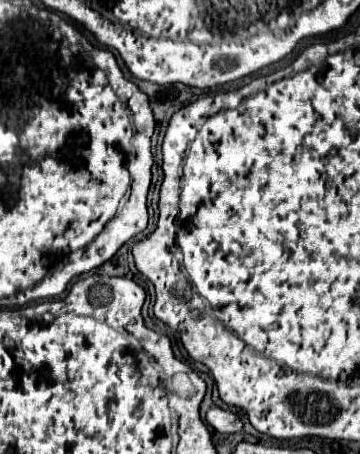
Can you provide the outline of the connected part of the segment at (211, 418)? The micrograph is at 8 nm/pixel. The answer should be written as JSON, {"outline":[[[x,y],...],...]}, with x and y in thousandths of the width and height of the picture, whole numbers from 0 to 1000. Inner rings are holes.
{"outline":[[[586,894],[569,921],[614,956],[647,956],[675,947],[675,930],[658,921],[658,912],[642,903],[619,903],[608,894]]]}

